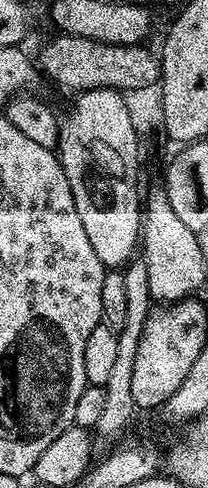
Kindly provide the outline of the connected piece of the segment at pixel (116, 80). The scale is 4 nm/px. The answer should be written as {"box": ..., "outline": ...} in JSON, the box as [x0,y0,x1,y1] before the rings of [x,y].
{"box":[36,35,159,93],"outline":[[[55,35],[36,55],[37,69],[58,85],[84,93],[88,90],[119,90],[127,93],[134,89],[159,83],[159,59],[143,45],[104,45],[85,37]]]}

